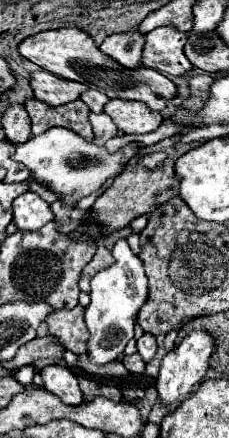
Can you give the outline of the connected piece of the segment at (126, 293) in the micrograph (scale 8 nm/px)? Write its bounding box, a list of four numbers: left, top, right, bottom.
[84,239,148,365]

